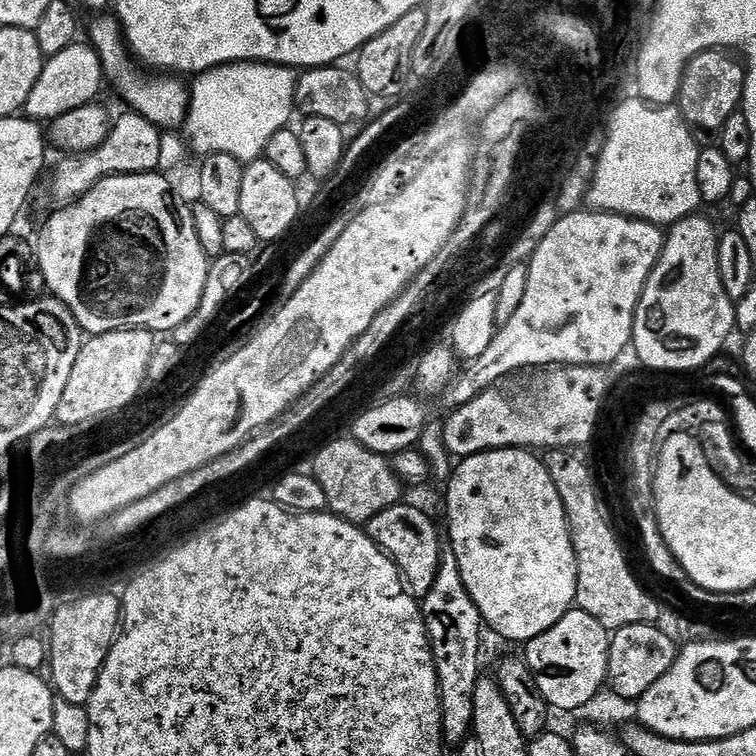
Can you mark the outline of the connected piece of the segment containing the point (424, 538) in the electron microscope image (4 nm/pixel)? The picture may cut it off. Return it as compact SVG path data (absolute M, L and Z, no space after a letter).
M407 502L395 504L368 521L366 531L368 537L398 565L401 577L413 597L422 598L430 594L430 586L434 586L434 578L438 578L442 532L436 529L435 522L422 509Z

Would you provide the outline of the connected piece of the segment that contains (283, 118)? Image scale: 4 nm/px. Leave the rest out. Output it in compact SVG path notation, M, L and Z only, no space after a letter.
M224 64L220 68L212 68L209 72L201 72L191 81L192 101L188 107L188 123L186 140L191 151L200 152L201 157L214 154L226 154L230 158L238 158L241 162L259 160L265 155L267 143L274 134L287 129L288 119L294 116L296 106L297 73L291 68L283 68L280 64Z

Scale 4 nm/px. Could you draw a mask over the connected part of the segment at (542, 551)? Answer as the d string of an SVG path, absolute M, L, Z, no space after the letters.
M494 448L486 452L479 452L473 456L463 457L453 467L451 476L446 481L448 487L448 532L446 528L446 540L450 543L450 551L454 554L454 558L458 558L458 570L462 570L462 582L466 582L466 590L470 594L470 598L474 598L474 606L478 606L480 611L480 619L485 625L488 624L501 636L504 640L513 640L514 643L520 644L519 646L527 645L529 640L538 638L538 634L546 634L546 630L550 630L550 626L554 626L554 622L558 622L567 612L575 605L576 602L576 583L578 582L578 570L576 569L576 555L574 554L574 546L572 545L572 535L568 529L568 515L564 513L562 506L562 498L558 498L558 486L554 486L554 482L550 478L550 474L546 470L543 459L535 451L526 448Z

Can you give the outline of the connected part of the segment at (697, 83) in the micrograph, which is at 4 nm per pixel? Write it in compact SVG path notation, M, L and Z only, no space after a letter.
M713 50L689 59L682 74L678 107L684 115L685 122L693 129L701 133L702 131L719 133L726 118L730 118L730 114L734 114L741 107L746 68L739 59L736 61L735 58L737 59L735 55L727 51Z

